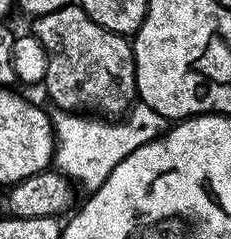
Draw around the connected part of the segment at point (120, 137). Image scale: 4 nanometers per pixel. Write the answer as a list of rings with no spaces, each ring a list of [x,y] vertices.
[[[141,102],[131,107],[128,118],[115,122],[110,118],[95,118],[90,114],[55,111],[52,116],[54,125],[53,167],[67,180],[73,182],[83,193],[95,192],[103,182],[142,144],[147,144],[167,131],[168,121],[152,106]]]

